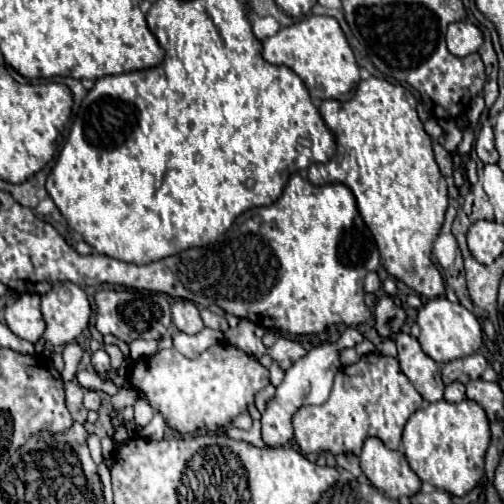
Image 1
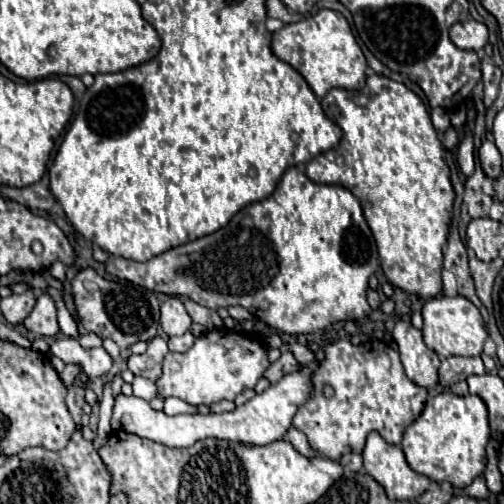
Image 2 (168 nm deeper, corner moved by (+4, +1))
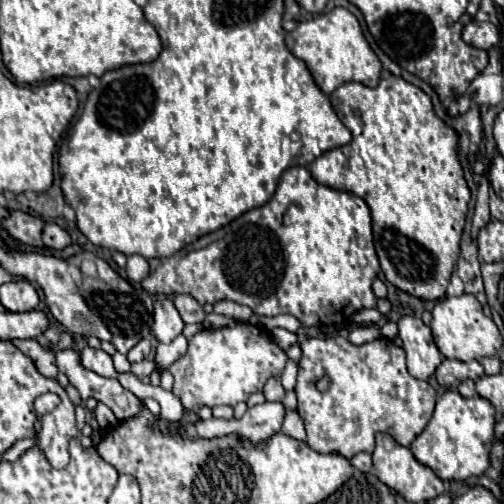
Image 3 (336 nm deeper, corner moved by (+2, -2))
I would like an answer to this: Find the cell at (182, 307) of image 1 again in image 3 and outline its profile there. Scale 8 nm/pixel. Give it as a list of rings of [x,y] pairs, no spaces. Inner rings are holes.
[[[159,298],[155,302],[155,312],[153,312],[153,334],[159,342],[171,342],[175,336],[179,336],[183,330],[183,320],[173,306],[171,298]]]

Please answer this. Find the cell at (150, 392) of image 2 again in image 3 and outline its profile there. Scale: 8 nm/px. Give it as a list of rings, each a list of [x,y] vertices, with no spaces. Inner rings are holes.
[[[179,334],[173,342],[169,344],[159,344],[157,350],[155,350],[155,372],[150,375],[150,383],[159,385],[159,380],[161,380],[161,372],[167,370],[177,358],[181,358],[183,354],[187,352],[187,340],[183,334]]]

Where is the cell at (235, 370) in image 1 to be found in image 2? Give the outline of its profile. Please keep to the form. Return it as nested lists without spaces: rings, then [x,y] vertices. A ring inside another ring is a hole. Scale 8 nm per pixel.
[[[217,329],[203,333],[187,353],[169,351],[163,359],[163,373],[155,385],[163,399],[177,397],[191,405],[213,405],[223,399],[233,401],[243,389],[255,387],[267,367],[267,347],[257,337],[249,339],[237,331]]]

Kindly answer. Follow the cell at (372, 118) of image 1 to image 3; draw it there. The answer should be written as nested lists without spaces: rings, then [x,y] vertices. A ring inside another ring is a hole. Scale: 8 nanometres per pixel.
[[[387,76],[379,82],[377,88],[369,88],[369,86],[359,84],[359,82],[347,82],[331,94],[331,104],[333,104],[339,120],[351,130],[353,140],[351,140],[351,144],[327,150],[319,158],[315,158],[315,162],[311,164],[313,178],[323,186],[331,186],[335,190],[347,190],[347,192],[351,192],[351,194],[355,194],[355,196],[359,196],[367,202],[367,206],[371,208],[373,238],[375,238],[375,250],[377,250],[377,256],[379,256],[379,262],[381,262],[381,270],[385,272],[385,278],[395,288],[399,288],[399,290],[403,290],[411,296],[417,296],[421,300],[441,300],[441,298],[445,298],[445,292],[447,292],[447,286],[449,286],[449,280],[451,280],[451,272],[453,272],[455,262],[461,254],[461,244],[459,242],[461,242],[461,234],[463,234],[463,226],[465,226],[465,218],[467,218],[467,210],[469,210],[469,198],[471,198],[469,186],[463,178],[463,168],[461,168],[461,162],[459,162],[459,154],[457,154],[457,140],[459,140],[457,132],[451,126],[447,126],[441,118],[437,118],[431,98],[421,88],[405,82],[401,76]],[[355,108],[361,110],[361,118],[353,116]]]

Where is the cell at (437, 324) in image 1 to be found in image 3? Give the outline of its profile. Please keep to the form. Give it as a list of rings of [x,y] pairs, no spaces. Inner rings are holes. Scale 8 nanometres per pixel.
[[[461,294],[457,298],[445,298],[437,302],[433,308],[431,330],[437,348],[445,358],[467,362],[467,360],[481,360],[485,356],[495,356],[501,352],[503,344],[501,332],[495,326],[495,322],[483,314],[483,308],[473,294]]]

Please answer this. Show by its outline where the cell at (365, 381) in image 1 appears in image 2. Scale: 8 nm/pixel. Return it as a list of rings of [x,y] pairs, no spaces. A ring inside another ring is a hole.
[[[337,341],[325,347],[327,357],[321,361],[319,369],[327,369],[327,385],[333,387],[333,397],[323,397],[321,389],[315,389],[315,395],[297,411],[293,419],[293,427],[303,431],[309,445],[327,459],[341,459],[345,453],[361,453],[365,445],[365,437],[369,431],[377,431],[391,445],[399,445],[405,427],[423,411],[427,389],[417,387],[403,373],[403,365],[399,361],[399,353],[385,345],[383,341],[367,341],[361,345],[353,345],[349,341]]]

